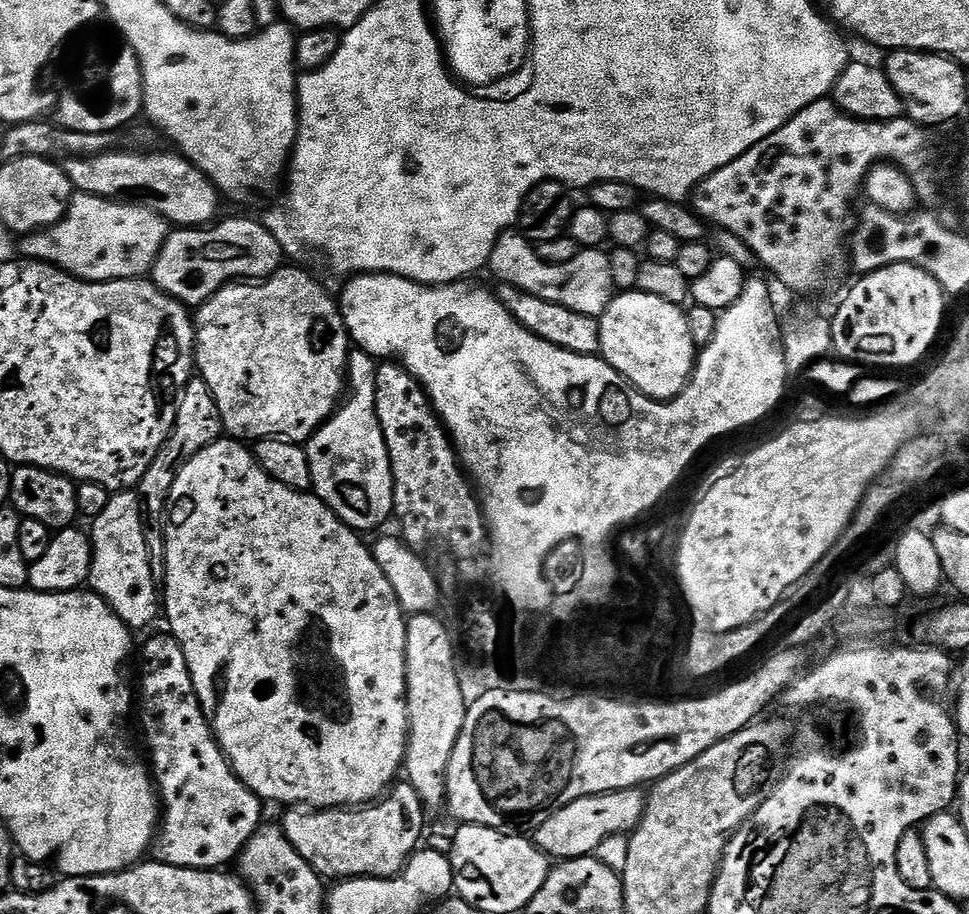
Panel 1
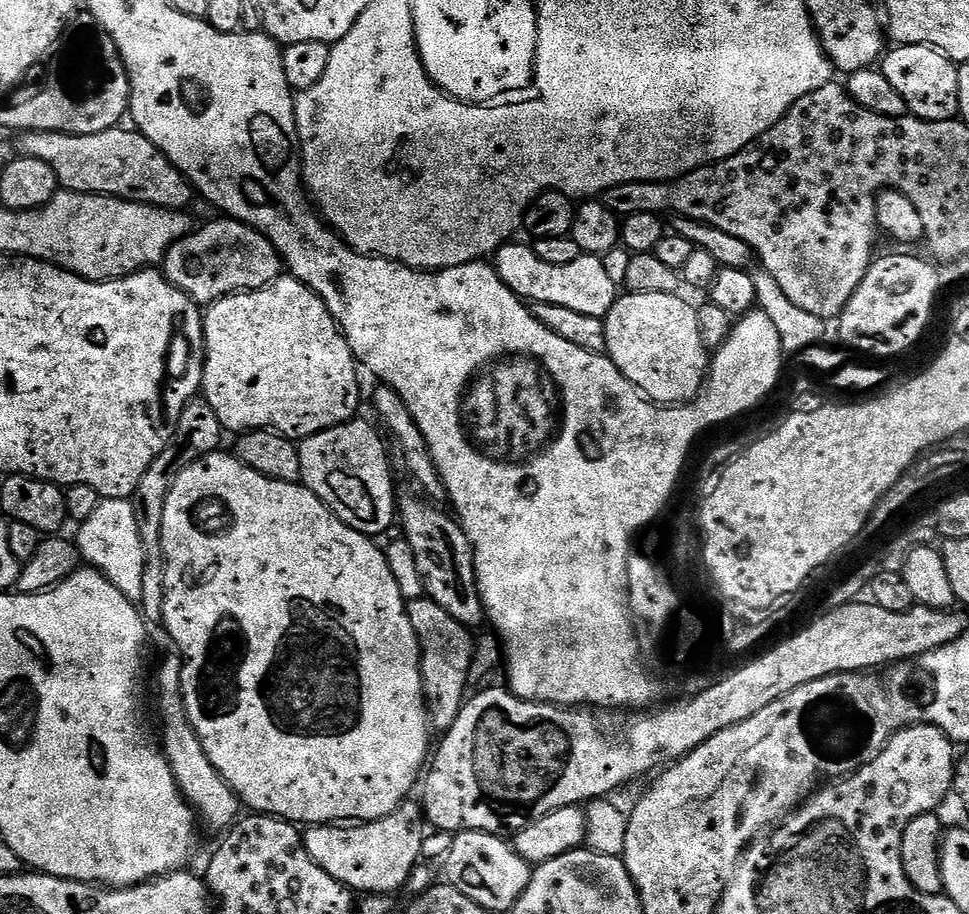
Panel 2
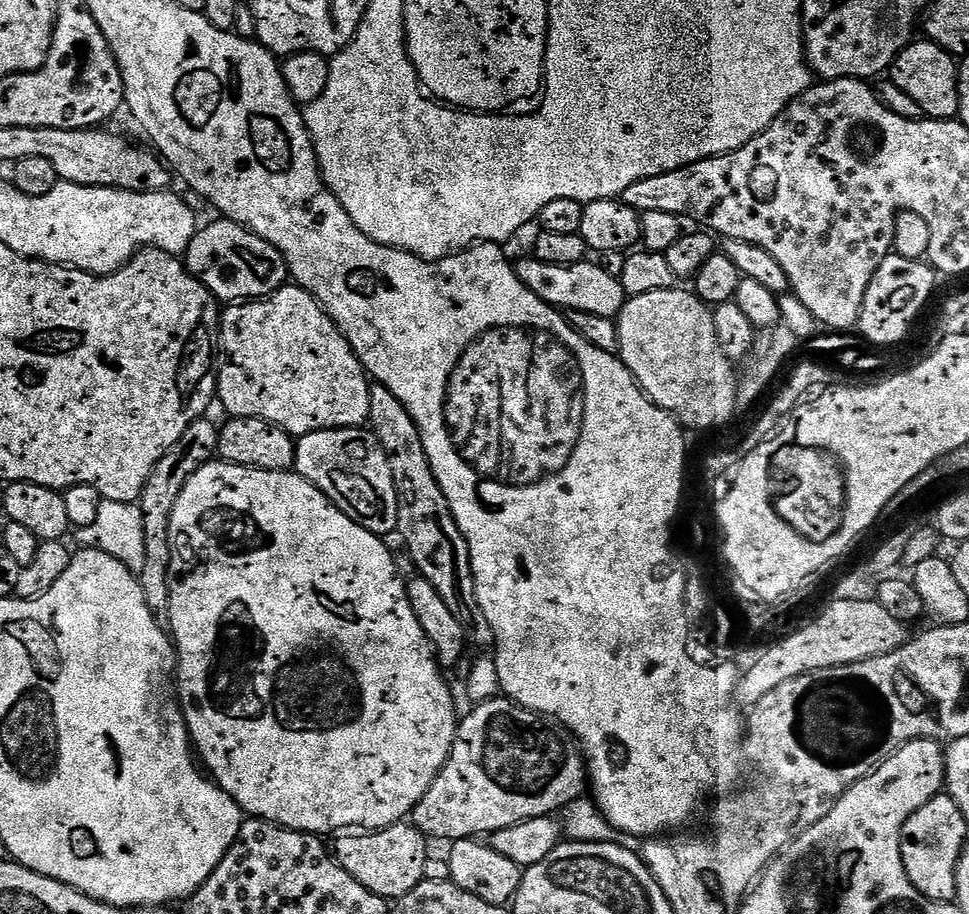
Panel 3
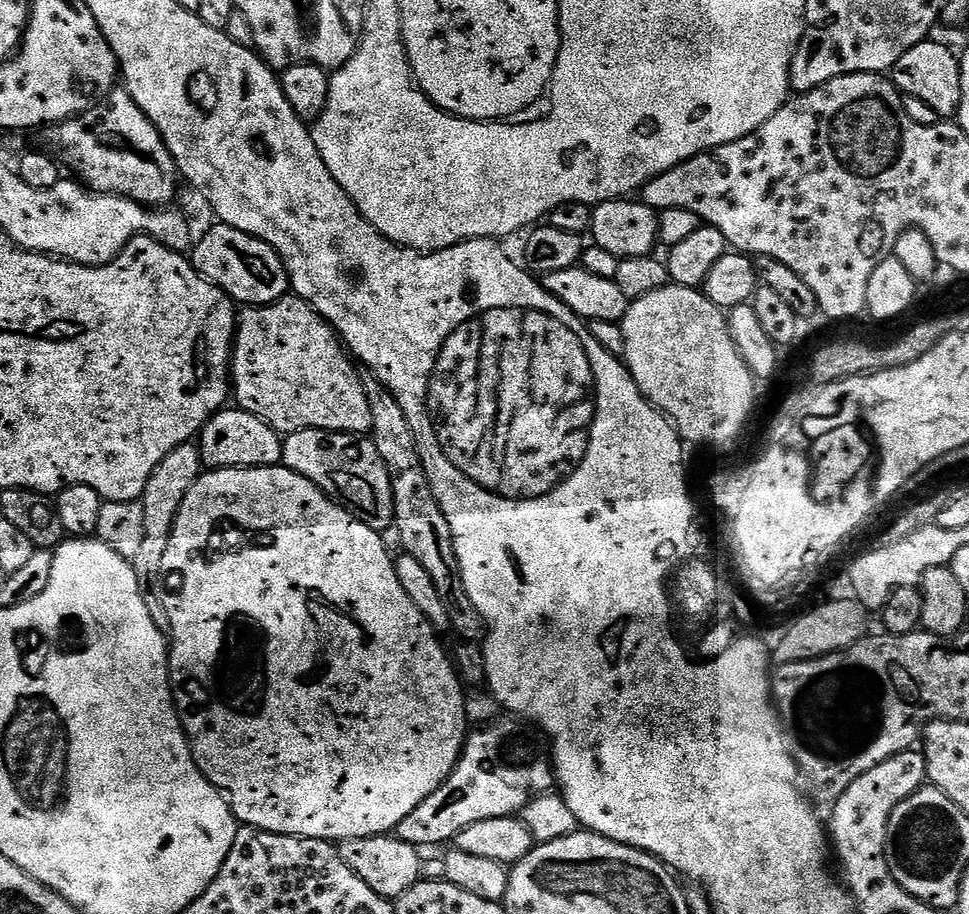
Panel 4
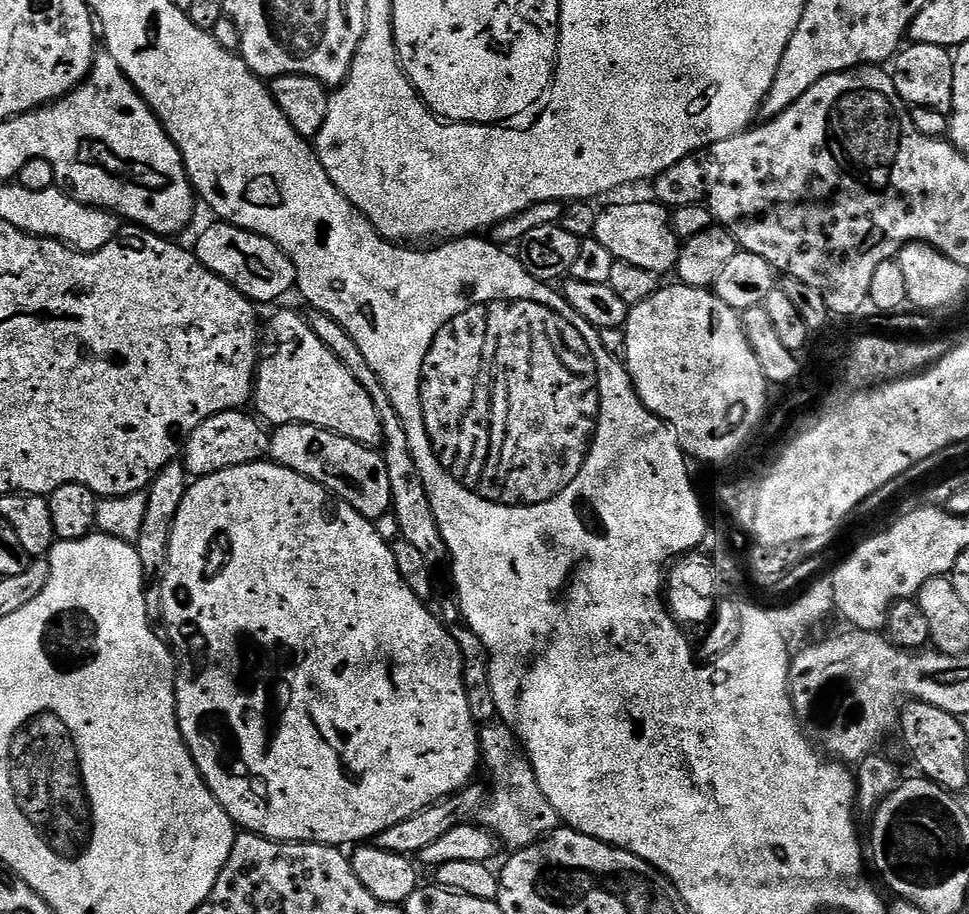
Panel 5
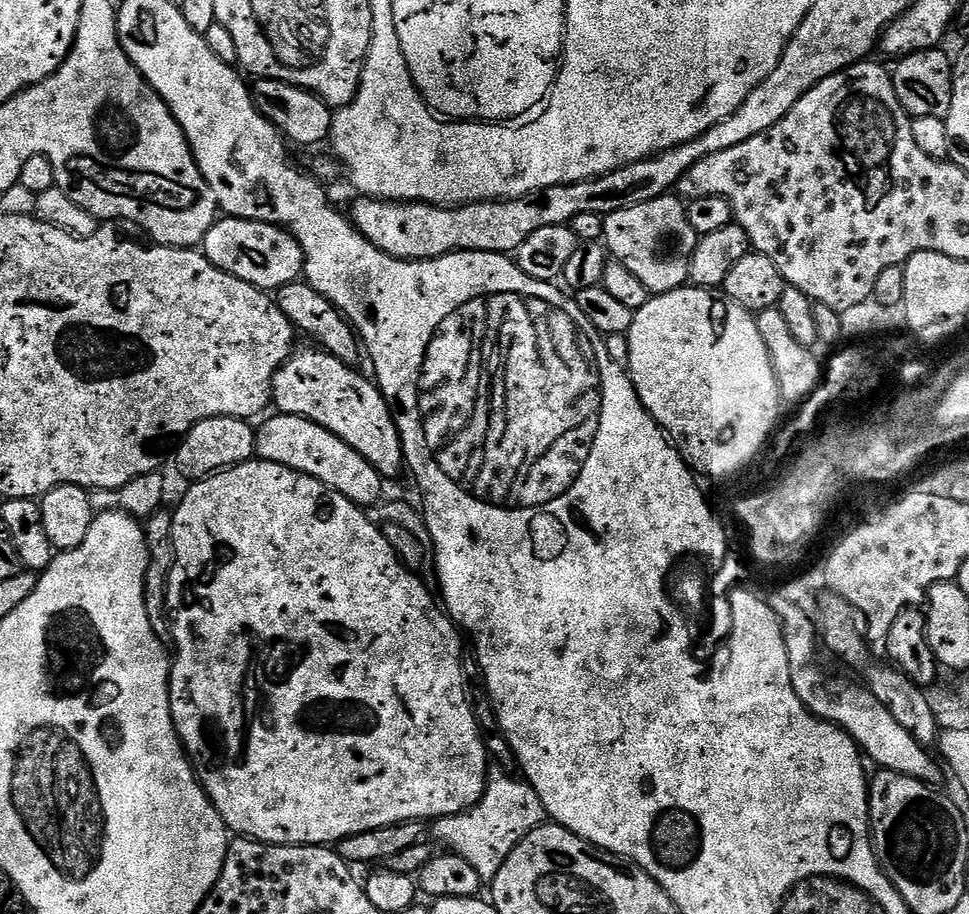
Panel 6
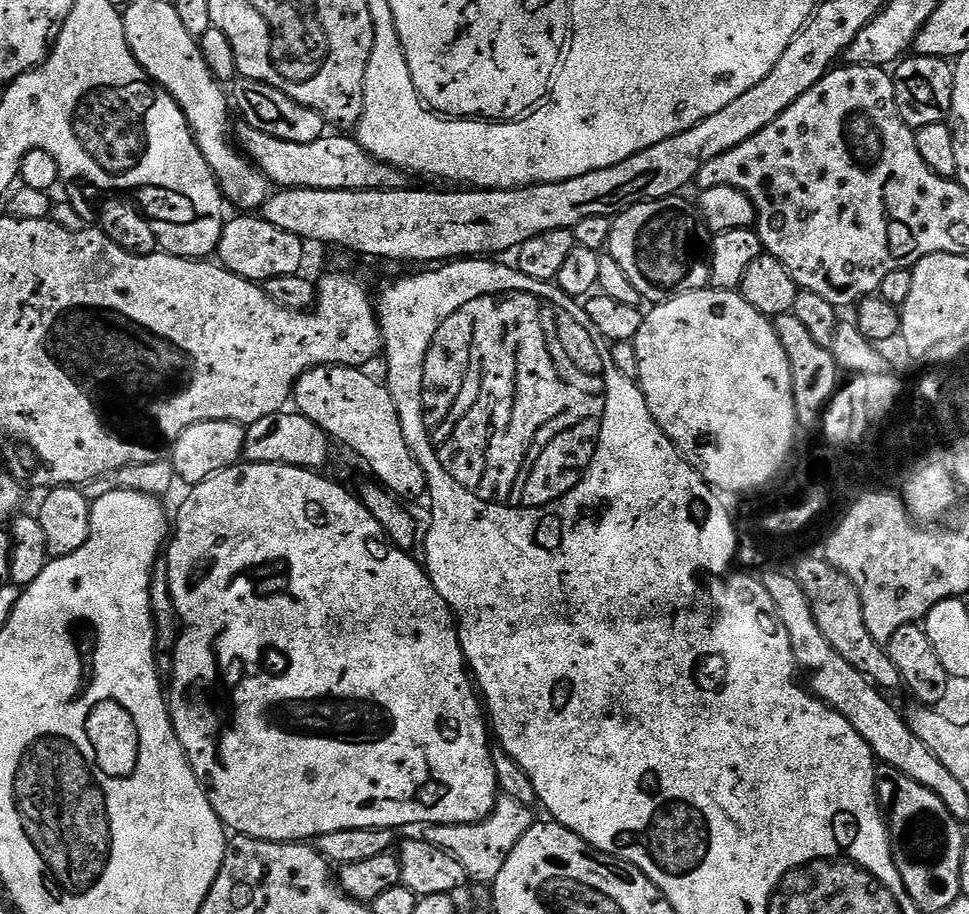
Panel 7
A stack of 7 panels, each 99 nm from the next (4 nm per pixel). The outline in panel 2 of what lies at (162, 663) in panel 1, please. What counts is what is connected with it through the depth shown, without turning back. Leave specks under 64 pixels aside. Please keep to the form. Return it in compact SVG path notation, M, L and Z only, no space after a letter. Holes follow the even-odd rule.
M173 654L160 668L160 716L164 719L162 747L168 754L168 761L180 784L180 791L188 797L188 802L196 809L199 819L203 823L205 820L212 828L227 830L237 823L242 805L232 793L230 785L222 778L222 774L214 770L210 758L206 756L206 750L202 750L202 742L190 722L188 711L184 709L184 689L180 686L181 675L181 657Z

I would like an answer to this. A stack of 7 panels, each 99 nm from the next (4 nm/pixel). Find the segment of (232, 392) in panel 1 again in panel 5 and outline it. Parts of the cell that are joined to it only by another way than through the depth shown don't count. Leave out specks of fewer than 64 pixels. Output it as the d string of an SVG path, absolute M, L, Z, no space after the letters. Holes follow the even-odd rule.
M278 313L272 320L272 340L276 349L259 361L254 385L255 411L269 425L309 424L368 448L379 449L383 445L382 422L370 394L366 394L358 378L338 362L335 354L318 342L303 315Z

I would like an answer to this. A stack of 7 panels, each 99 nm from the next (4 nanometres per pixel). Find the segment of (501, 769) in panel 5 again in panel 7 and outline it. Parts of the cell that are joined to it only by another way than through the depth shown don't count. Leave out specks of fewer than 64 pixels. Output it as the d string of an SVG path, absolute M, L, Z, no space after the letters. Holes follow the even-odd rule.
M501 795L496 801L496 808L485 819L477 824L429 824L423 829L423 839L429 840L443 852L449 852L458 858L462 870L466 870L471 883L491 886L498 878L502 866L506 866L506 858L510 858L510 850L518 846L522 834L530 830L534 823L533 809L514 802L508 796Z

